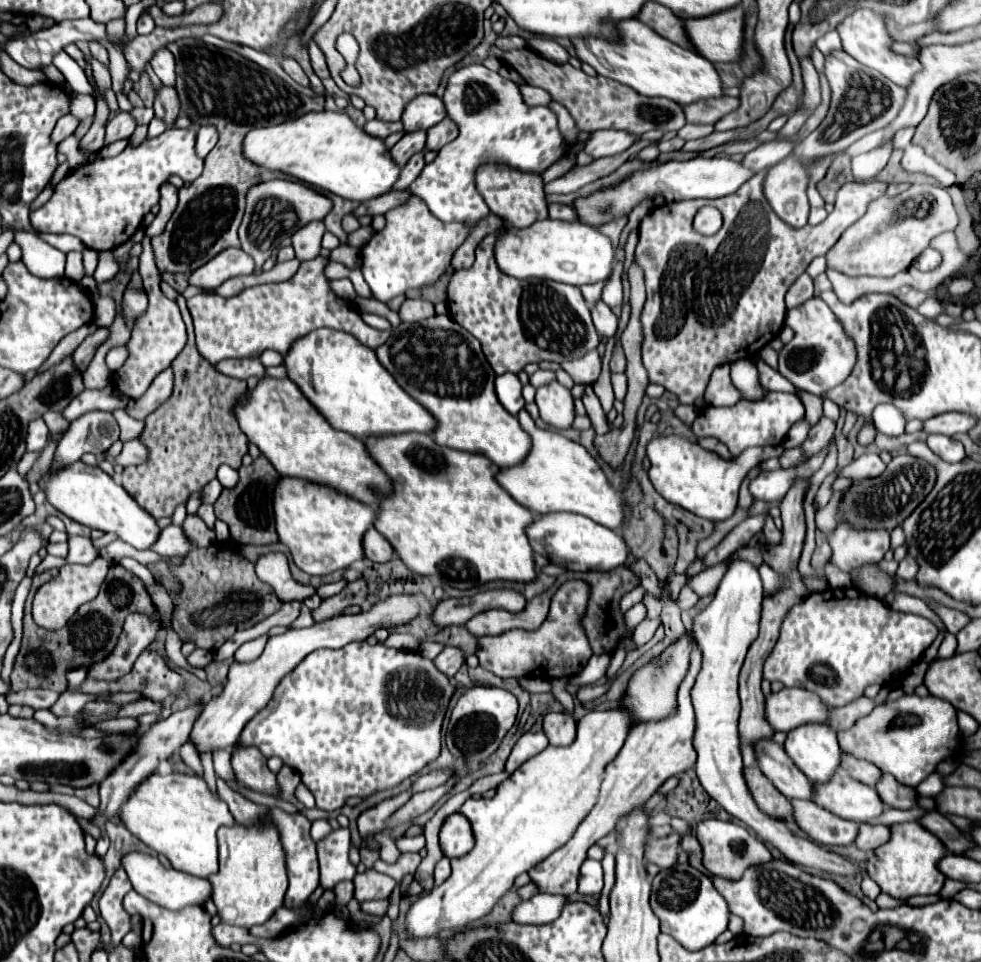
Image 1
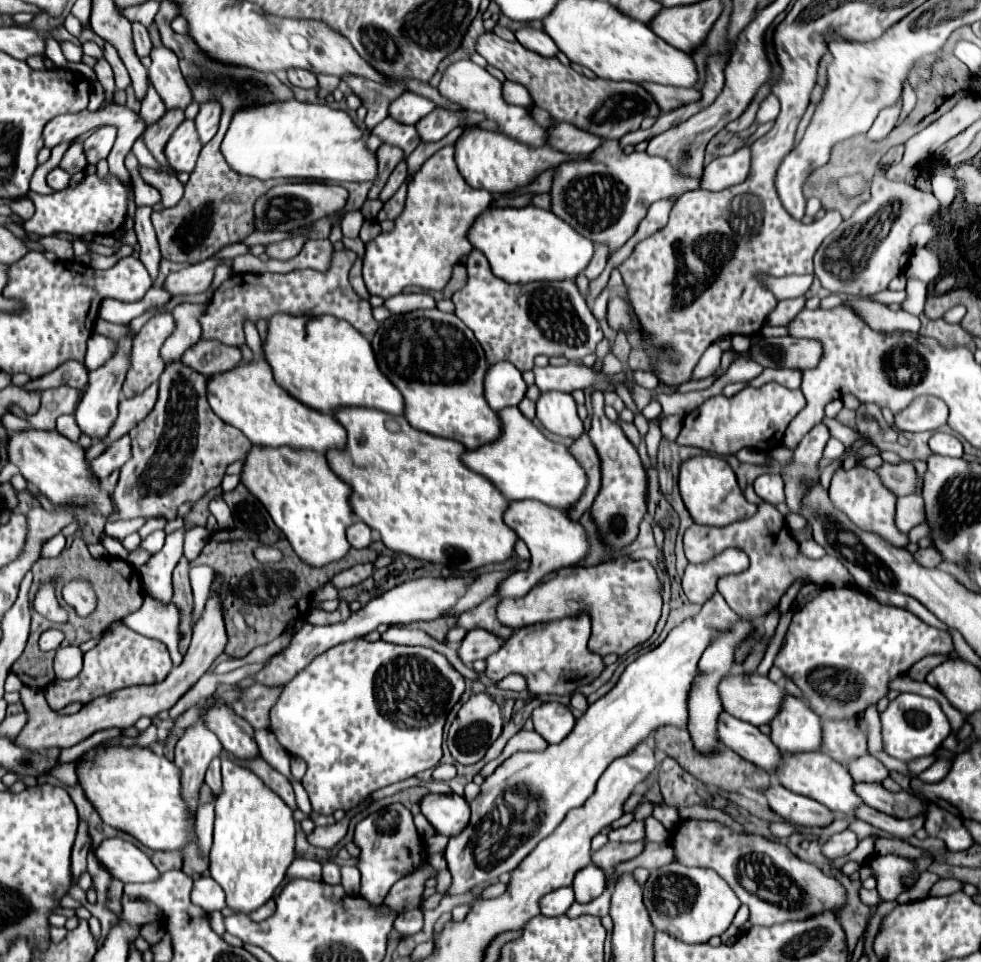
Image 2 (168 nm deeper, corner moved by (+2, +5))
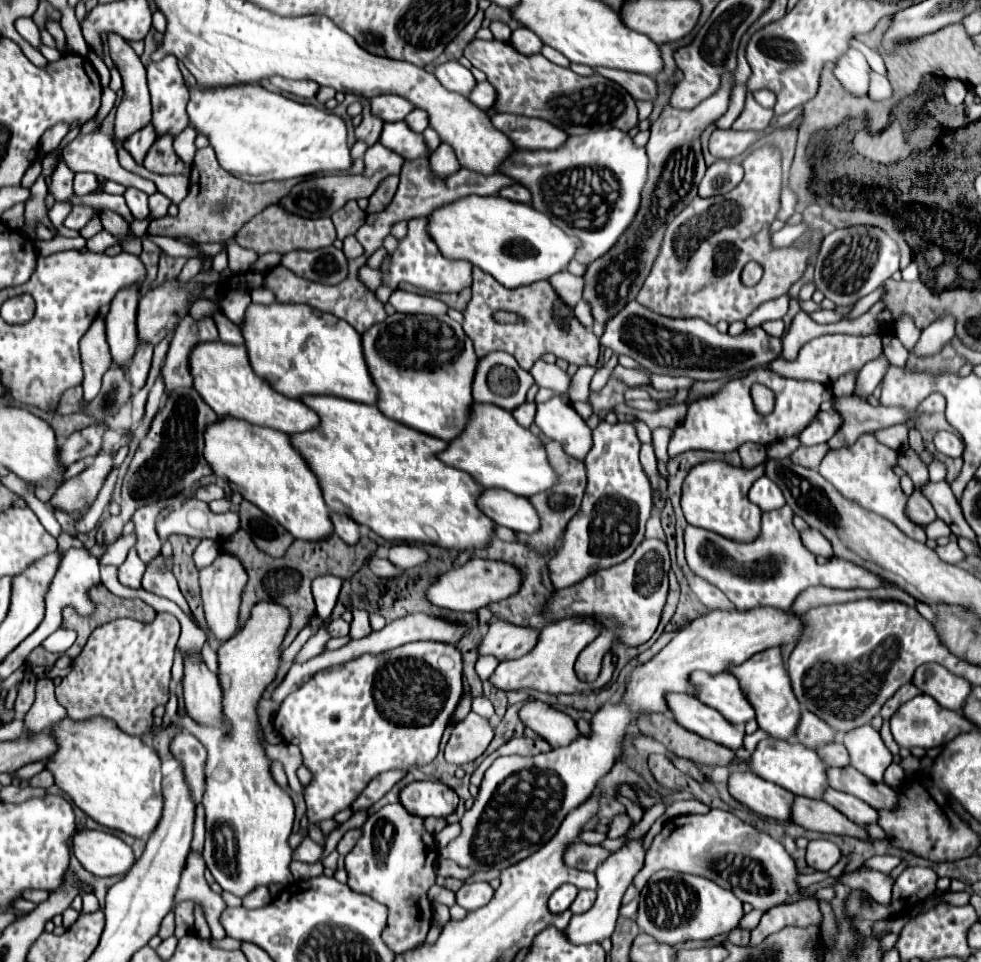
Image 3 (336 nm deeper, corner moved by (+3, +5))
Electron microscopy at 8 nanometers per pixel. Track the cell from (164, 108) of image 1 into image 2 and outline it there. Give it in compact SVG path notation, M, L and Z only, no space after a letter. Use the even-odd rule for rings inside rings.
M168 110L156 124L152 124L150 128L146 128L144 132L144 144L146 148L152 152L152 156L156 158L156 162L164 168L170 170L170 164L164 156L164 146L170 140L172 132L184 122L184 112L182 110Z

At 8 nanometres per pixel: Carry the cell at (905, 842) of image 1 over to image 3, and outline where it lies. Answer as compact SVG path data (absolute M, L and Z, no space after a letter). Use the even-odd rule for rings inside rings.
M831 788L829 792L825 792L823 800L829 802L831 806L835 806L837 810L841 810L841 814L845 814L847 818L851 818L853 822L857 822L861 826L879 822L879 812L875 808L869 808L865 802L861 802L859 798L853 798L849 794L841 794Z

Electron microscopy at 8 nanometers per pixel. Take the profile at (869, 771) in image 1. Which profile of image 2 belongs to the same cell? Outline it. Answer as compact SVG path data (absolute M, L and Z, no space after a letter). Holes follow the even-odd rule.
M824 720L822 752L846 766L850 760L866 754L866 736L850 722Z

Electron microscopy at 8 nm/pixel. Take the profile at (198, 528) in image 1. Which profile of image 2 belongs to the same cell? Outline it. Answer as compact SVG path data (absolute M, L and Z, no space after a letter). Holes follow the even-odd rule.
M180 528L174 534L166 536L164 548L156 552L144 566L138 568L142 588L162 602L172 600L172 570L182 556L182 544L184 530Z

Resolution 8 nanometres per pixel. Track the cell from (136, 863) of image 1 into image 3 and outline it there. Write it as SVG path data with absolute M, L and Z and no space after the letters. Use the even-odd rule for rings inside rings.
M81 830L73 838L73 852L77 860L95 876L127 874L137 858L119 836L103 830Z

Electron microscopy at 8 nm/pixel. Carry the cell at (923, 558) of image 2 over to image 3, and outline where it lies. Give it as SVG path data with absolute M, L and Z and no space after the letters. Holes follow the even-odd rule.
M949 542L947 546L937 546L935 552L937 552L939 558L941 558L943 562L947 562L947 564L957 564L957 562L961 562L961 560L965 558L965 554L959 550L957 542Z

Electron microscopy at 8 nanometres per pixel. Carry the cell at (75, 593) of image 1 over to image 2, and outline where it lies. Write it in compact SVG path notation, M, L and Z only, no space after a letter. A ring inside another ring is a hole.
M48 584L38 590L36 600L34 600L34 608L52 622L66 622L66 618L68 618L66 610L58 604L58 600L54 596L54 586L48 586Z

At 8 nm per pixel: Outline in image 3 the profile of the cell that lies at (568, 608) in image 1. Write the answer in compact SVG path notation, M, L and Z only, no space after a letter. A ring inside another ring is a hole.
M567 618L567 620L551 622L539 632L537 644L529 654L521 656L519 660L499 662L499 666L495 668L489 682L499 690L531 688L531 690L539 690L539 692L547 692L547 694L577 694L577 692L599 690L611 680L611 674L615 670L612 662L612 651L603 658L603 666L601 666L601 672L599 672L595 682L581 682L573 670L573 664L575 664L579 652L589 642L593 642L593 638L597 636L597 630L599 630L599 626L593 618Z

